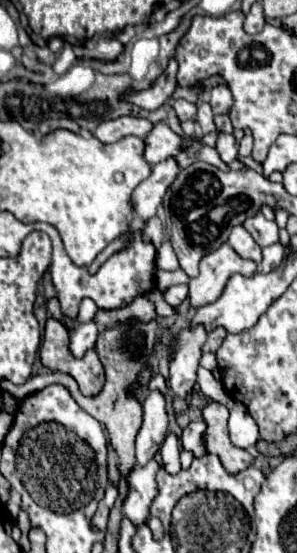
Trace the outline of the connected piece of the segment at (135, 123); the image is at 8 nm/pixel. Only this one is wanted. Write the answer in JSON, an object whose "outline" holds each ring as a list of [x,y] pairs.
{"outline":[[[118,117],[118,119],[110,119],[104,121],[96,127],[94,135],[96,139],[100,139],[102,143],[116,143],[118,139],[126,137],[126,135],[134,135],[134,137],[144,137],[148,135],[152,129],[152,123],[148,119],[138,119],[138,117]]]}

